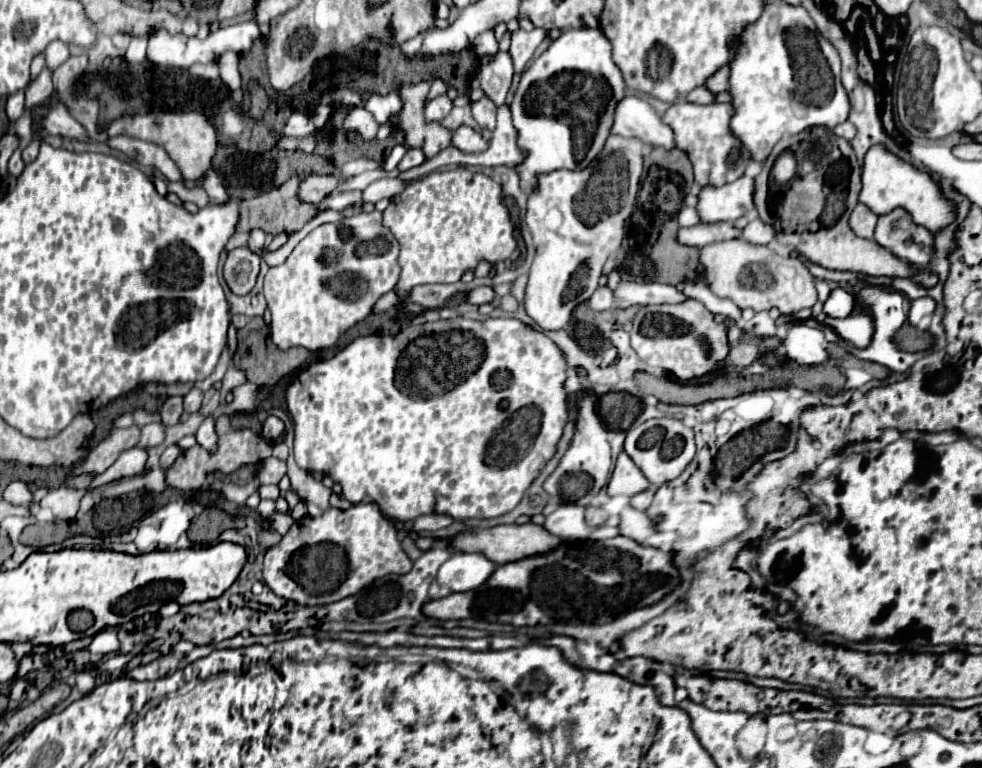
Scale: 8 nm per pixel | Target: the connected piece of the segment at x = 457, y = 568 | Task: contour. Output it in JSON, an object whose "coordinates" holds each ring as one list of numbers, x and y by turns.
{"coordinates":[[451,554,449,560,437,572,439,586,447,586,451,592,465,592,481,586,487,574,495,570,493,562,487,562,483,554]]}

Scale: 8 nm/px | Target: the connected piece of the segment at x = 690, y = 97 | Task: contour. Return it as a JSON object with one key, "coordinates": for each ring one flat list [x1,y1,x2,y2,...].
{"coordinates":[[703,86,699,88,693,88,687,96,685,96,687,102,695,102,695,104,711,104,713,102,713,94,709,90,705,90]]}

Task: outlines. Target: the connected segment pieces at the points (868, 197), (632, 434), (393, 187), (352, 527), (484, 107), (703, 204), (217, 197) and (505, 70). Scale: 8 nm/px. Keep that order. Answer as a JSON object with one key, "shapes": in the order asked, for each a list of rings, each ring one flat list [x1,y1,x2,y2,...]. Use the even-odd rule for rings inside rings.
{"shapes":[[[873,146,865,156,863,190,859,194,859,202,869,206,877,216,887,214,887,210,893,210,893,208,905,208,911,214,913,222,919,222,931,232,955,220,951,202,943,198,939,186,931,180,931,176,915,170,911,164,895,158,893,154,887,154,883,146]],[[675,418,647,420,647,422,643,422,639,426,631,426,631,430,627,430,625,452,631,456,631,460,639,466,639,470,645,474,645,478,653,486,661,486,667,480,677,478,685,470,685,466,691,462,691,458,695,456,693,430,683,426]],[[381,178,381,180,373,182,373,184,361,194,361,200,375,204,375,202,381,200,381,198,393,198,393,196,399,194,399,190,403,190,407,184,409,184,409,182,399,180,399,178]],[[375,502,369,504,353,504,347,510,329,508,321,516,303,516,303,520,295,522,289,532,265,552,263,562,263,582,281,598,293,600,301,606,317,606,317,604,329,604,337,602,341,598,353,596,373,584,375,580,389,576,389,574,405,574,411,570,411,558,401,548,401,542,397,540,397,530,389,518,385,518],[329,542,333,544,333,554,339,550,339,578,337,584,315,584,311,588,317,594,305,594,303,584,287,574,287,566,291,562,291,556,301,546,315,546]],[[481,98,471,104,471,114,475,122,479,124,479,128,487,128,487,130,495,128,495,110,497,106,493,102,487,102,487,98]],[[741,176,723,186,703,186,699,192,697,214,701,222,735,222,745,212,753,210,753,178]],[[209,170,209,172,205,174,203,188,205,188,205,192,209,194,209,198,211,198,213,204,225,204,225,202,229,200,229,194,227,194,221,178,219,178,213,170]],[[497,52,485,66,479,68,477,78,485,96,493,100,497,106,503,106,513,80,511,56,507,52]]]}

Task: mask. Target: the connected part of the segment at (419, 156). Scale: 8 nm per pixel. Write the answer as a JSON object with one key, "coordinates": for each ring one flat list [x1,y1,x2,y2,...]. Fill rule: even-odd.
{"coordinates":[[411,148,405,156,403,156,403,160,399,162,399,170,409,170,409,168,415,168,415,166,419,166,419,164,423,164,425,162,425,158,423,158,423,152,421,152,421,148]]}

